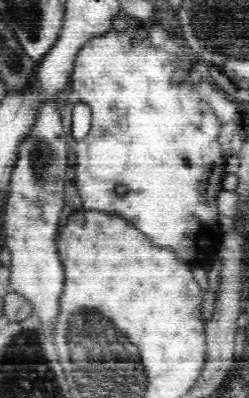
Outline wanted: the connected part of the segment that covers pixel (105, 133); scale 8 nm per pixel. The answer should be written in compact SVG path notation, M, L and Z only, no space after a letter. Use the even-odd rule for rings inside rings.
M135 25L129 26L120 33L115 30L109 30L105 34L94 36L79 49L75 56L71 80L69 81L71 91L65 96L66 103L60 110L60 115L64 132L68 138L72 165L75 169L73 184L80 197L82 208L88 211L96 210L106 214L115 214L117 217L121 216L121 218L133 222L134 228L139 228L143 234L147 234L155 246L173 250L173 254L177 256L177 261L181 261L187 267L187 271L192 274L193 268L203 268L206 263L213 262L216 258L219 258L218 252L222 247L222 240L226 234L220 226L221 223L219 223L219 215L221 214L218 209L218 198L222 190L225 190L223 189L223 184L225 184L225 176L227 176L230 169L228 167L228 157L225 154L223 155L224 152L221 150L221 144L219 143L223 120L215 114L215 111L201 98L201 95L193 86L181 84L175 79L175 66L174 58L164 49L156 48L150 44L148 37L143 38L143 34L139 34L139 30ZM75 104L85 104L91 110L91 127L87 132L87 136L81 138L81 140L76 140L71 135L71 111ZM119 186L125 188L123 196L117 194Z

